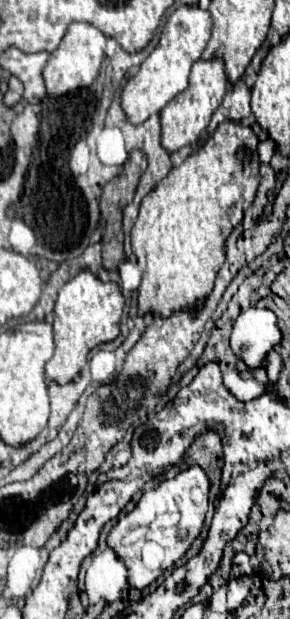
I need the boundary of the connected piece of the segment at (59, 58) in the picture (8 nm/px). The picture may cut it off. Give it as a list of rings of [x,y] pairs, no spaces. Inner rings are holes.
[[[72,23],[62,43],[58,45],[56,51],[50,53],[50,59],[46,63],[44,81],[48,95],[64,95],[70,93],[72,89],[88,87],[98,77],[100,65],[104,61],[104,45],[106,45],[106,37],[100,29],[96,29],[90,23]]]

